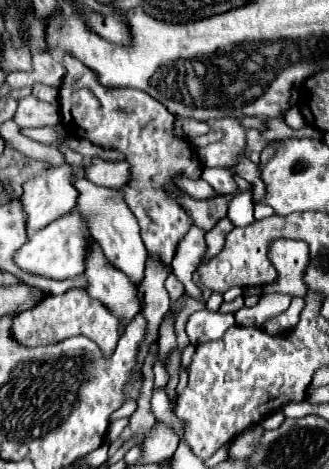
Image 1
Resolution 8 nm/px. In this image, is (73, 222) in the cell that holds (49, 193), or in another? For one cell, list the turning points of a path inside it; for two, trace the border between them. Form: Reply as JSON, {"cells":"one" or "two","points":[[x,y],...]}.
{"cells":"two","points":[[28,236],[77,208]]}

